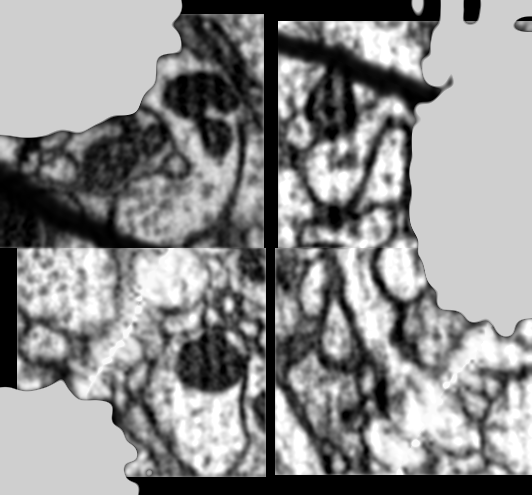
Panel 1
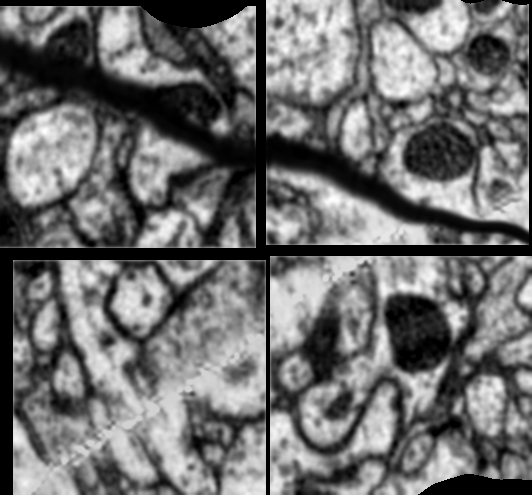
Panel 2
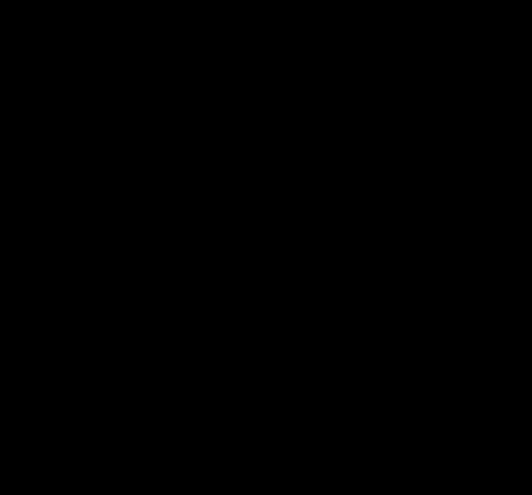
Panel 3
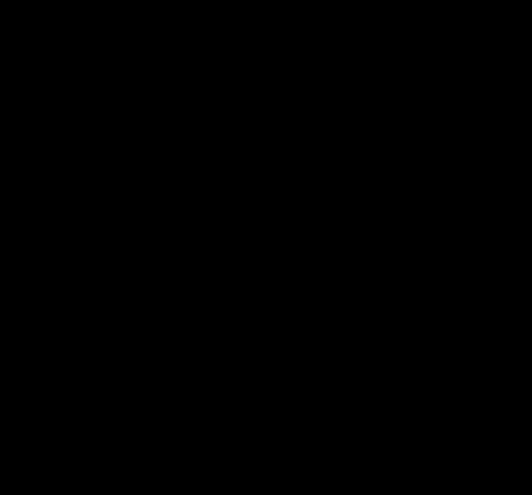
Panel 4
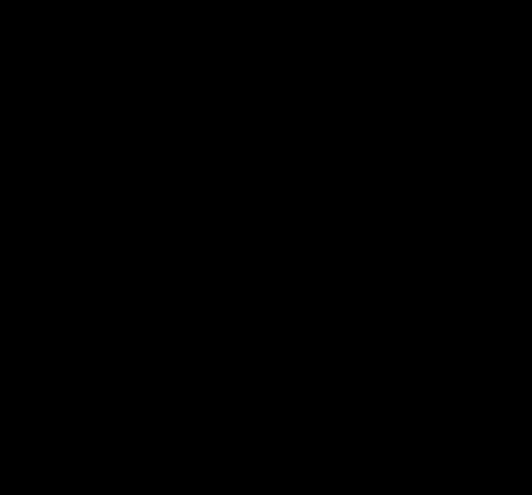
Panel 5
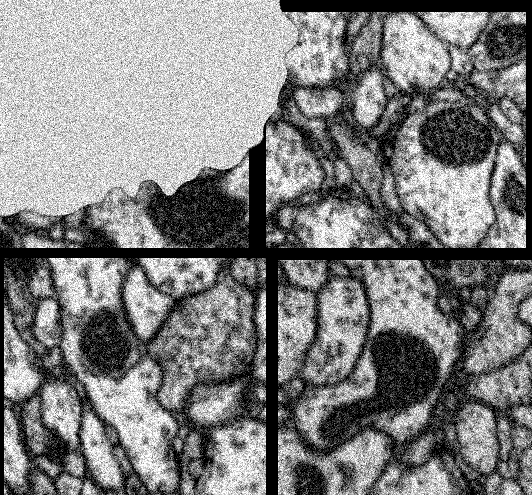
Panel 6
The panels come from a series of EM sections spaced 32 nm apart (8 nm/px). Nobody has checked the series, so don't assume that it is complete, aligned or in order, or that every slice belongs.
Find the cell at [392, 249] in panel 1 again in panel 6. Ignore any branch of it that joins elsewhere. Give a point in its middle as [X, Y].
[147, 309]

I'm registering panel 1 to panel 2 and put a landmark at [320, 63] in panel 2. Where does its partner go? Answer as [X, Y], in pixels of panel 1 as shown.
[79, 293]

